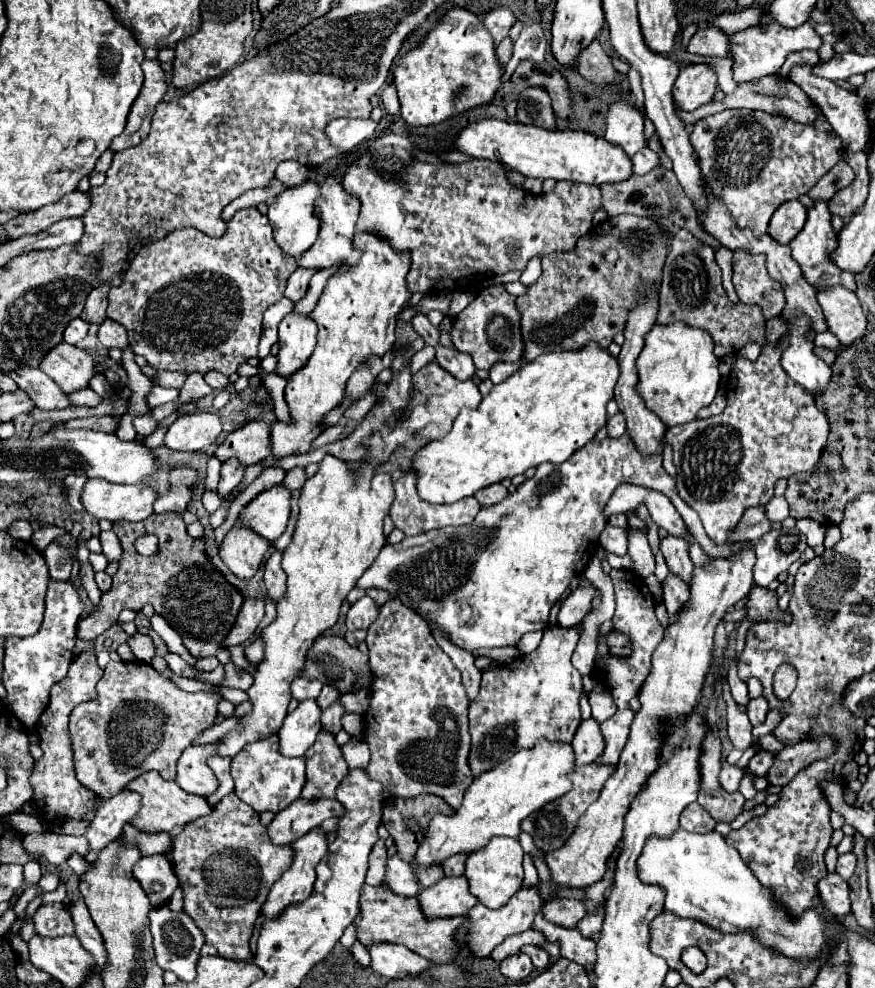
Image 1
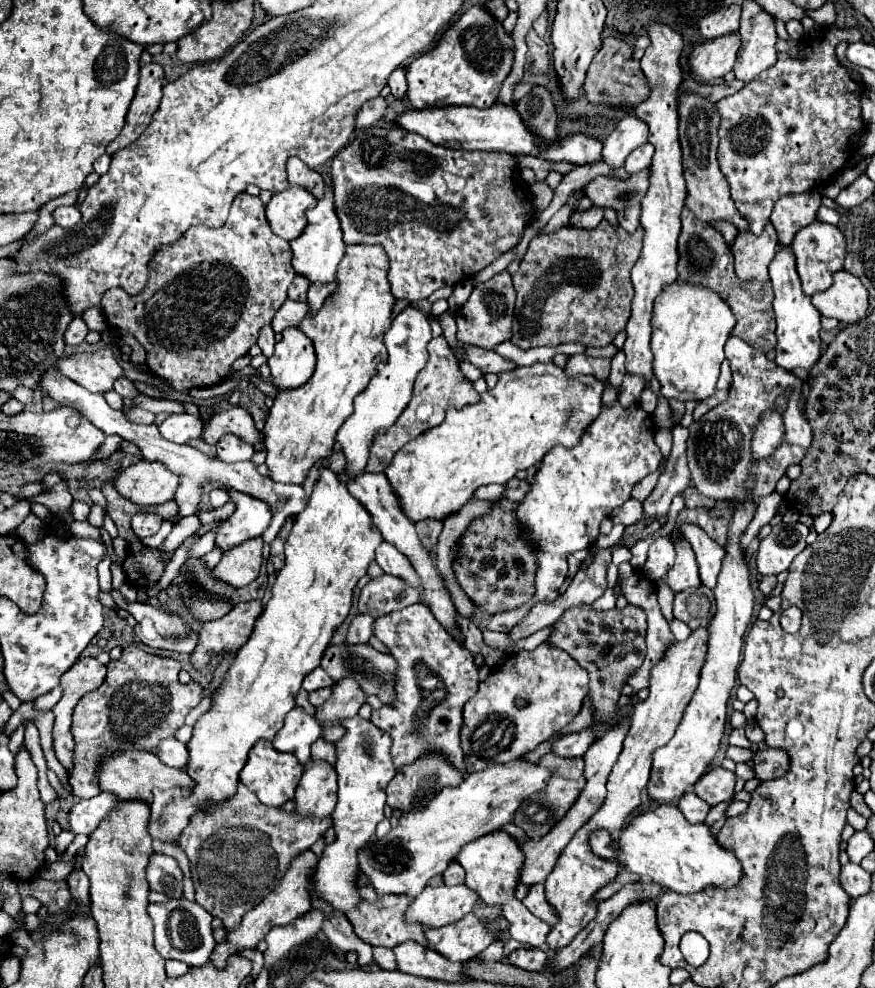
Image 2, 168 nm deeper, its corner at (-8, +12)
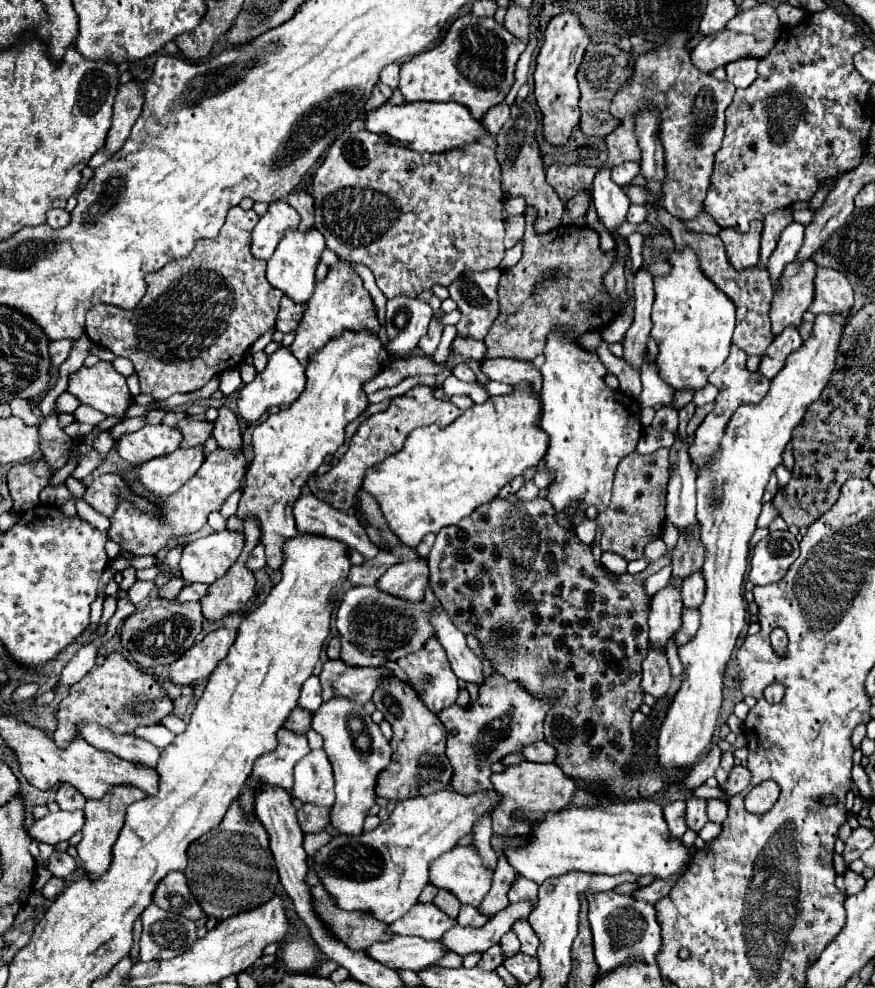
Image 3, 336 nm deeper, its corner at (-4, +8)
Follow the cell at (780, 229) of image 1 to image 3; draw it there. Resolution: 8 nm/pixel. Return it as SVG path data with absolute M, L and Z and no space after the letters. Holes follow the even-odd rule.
M779 209L773 211L769 215L765 215L763 219L763 237L761 237L761 251L759 251L759 265L767 269L769 263L769 255L775 251L777 239L781 235L781 231L791 223L791 209Z

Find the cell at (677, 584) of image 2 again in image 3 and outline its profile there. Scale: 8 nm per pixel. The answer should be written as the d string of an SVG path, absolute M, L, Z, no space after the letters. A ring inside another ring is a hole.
M667 585L663 591L653 595L651 613L647 619L651 649L665 651L667 641L673 639L681 627L682 608L681 587Z

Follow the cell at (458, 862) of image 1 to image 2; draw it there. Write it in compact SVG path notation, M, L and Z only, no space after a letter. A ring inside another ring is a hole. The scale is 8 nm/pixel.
M453 861L453 863L445 869L443 877L445 877L445 885L459 885L459 883L465 881L465 869L463 869L457 861Z

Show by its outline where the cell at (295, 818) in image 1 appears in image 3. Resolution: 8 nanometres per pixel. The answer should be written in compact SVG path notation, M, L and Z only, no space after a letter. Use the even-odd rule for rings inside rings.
M323 749L311 751L295 767L295 785L291 795L303 803L331 807L335 803L333 769Z

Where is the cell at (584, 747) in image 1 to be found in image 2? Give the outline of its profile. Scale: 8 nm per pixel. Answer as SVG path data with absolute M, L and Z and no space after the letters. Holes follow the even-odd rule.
M585 727L577 733L565 735L553 745L553 753L561 757L583 757L585 751L591 747L591 743L597 739L597 733L593 727Z

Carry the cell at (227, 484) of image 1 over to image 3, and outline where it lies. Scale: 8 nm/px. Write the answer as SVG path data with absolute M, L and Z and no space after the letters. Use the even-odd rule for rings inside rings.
M227 407L219 409L219 417L213 423L213 437L217 439L217 445L221 449L233 449L233 451L241 449L243 443L239 435L239 419L231 409Z

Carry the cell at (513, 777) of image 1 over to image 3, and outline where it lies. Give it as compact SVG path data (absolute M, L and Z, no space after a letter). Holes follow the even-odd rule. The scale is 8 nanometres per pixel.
M441 789L425 797L413 797L405 799L395 805L395 809L389 813L389 819L381 823L373 831L363 831L361 835L335 835L327 845L323 845L313 857L309 857L309 869L313 869L325 887L325 891L331 895L333 903L341 907L343 911L363 911L379 919L381 923L391 925L399 917L403 917L415 903L419 893L429 881L429 863L437 859L439 855L447 853L457 845L457 841L471 833L471 827L481 815L493 811L497 805L497 793L475 793L475 795L459 795L451 789Z

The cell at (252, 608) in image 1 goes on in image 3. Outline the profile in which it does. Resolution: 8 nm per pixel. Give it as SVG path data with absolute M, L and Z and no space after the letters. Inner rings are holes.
M217 629L209 633L201 643L193 645L175 663L169 665L169 681L181 687L207 679L217 663L229 653L235 635L235 629Z

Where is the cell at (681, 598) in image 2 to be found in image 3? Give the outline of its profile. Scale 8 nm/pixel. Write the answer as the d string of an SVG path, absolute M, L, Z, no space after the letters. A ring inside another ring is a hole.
M683 609L683 627L675 635L675 645L681 647L681 645L689 643L693 639L693 635L697 633L697 629L699 629L699 611Z

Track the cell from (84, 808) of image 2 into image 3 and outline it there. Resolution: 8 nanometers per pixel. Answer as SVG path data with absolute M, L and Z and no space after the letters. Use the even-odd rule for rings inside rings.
M57 811L57 813L47 813L41 819L35 819L27 827L27 835L39 843L49 843L57 845L61 841L71 839L77 831L83 827L83 811Z

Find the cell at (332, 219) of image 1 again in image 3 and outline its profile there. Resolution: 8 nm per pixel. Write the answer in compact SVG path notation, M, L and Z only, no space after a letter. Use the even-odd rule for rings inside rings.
M309 229L307 233L301 231L285 231L285 237L277 245L273 257L267 261L267 281L283 291L293 303L305 303L315 289L315 267L321 259L321 251L325 249L325 239L319 231ZM285 263L285 265L283 265Z

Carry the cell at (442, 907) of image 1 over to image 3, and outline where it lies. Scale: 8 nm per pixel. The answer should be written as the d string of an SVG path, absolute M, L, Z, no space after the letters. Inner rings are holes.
M417 903L417 905L411 907L411 911L407 915L397 919L397 923L391 923L387 927L387 931L393 933L393 935L401 935L401 937L415 935L415 937L421 937L421 939L437 941L455 923L457 923L455 919L449 919L433 903L425 903L425 905Z

